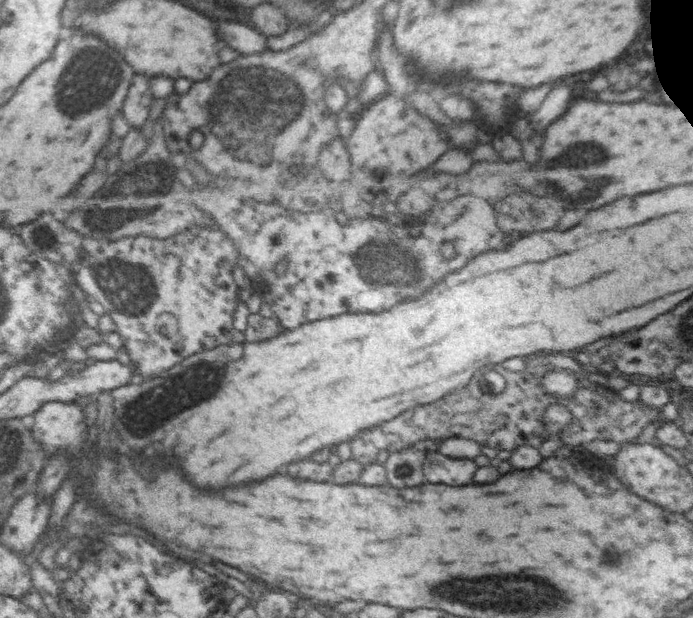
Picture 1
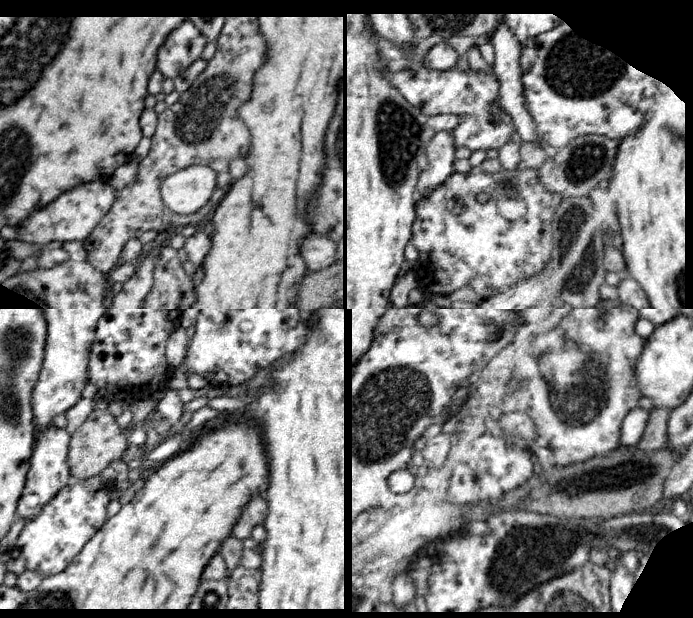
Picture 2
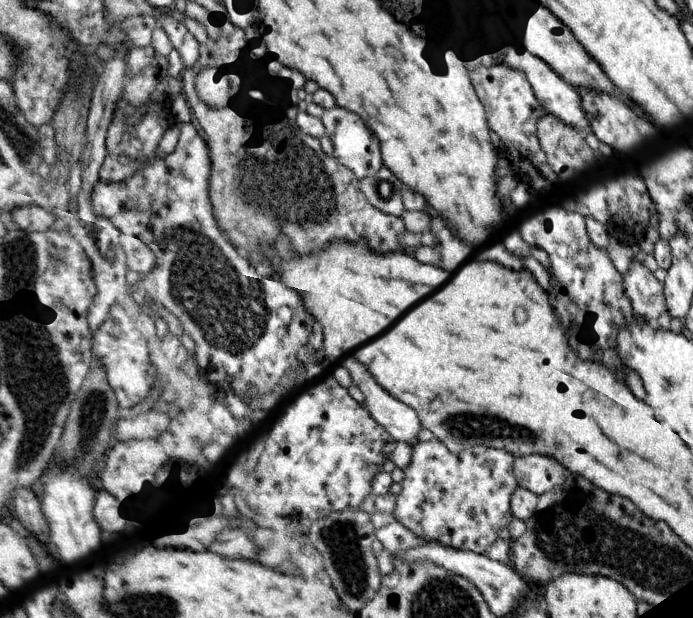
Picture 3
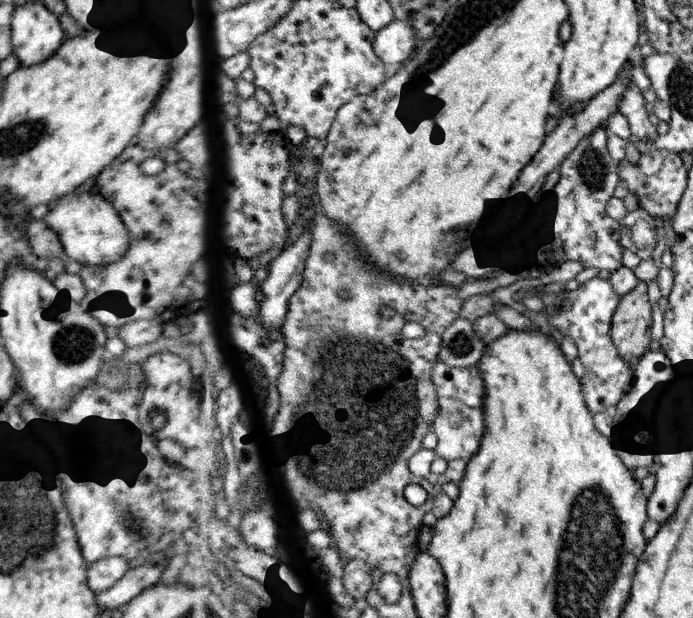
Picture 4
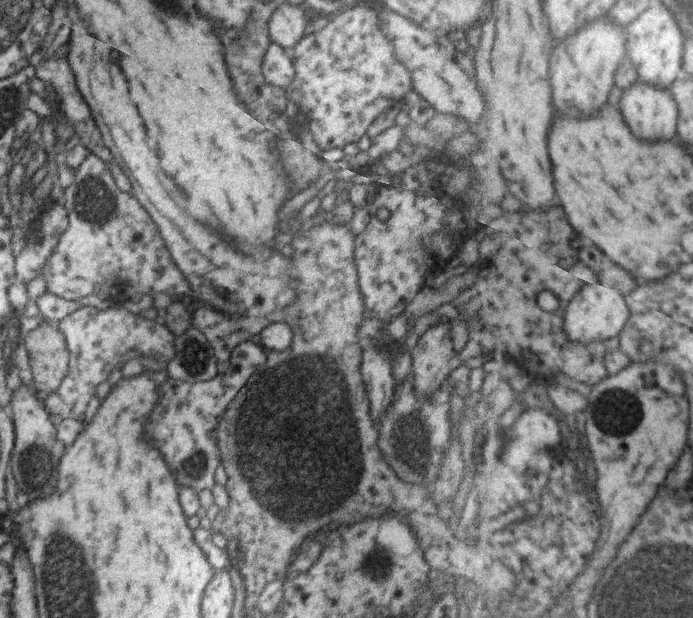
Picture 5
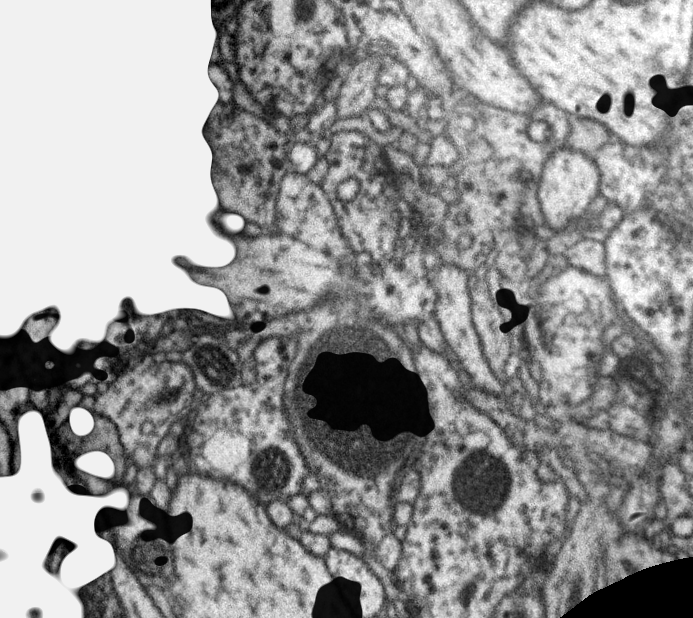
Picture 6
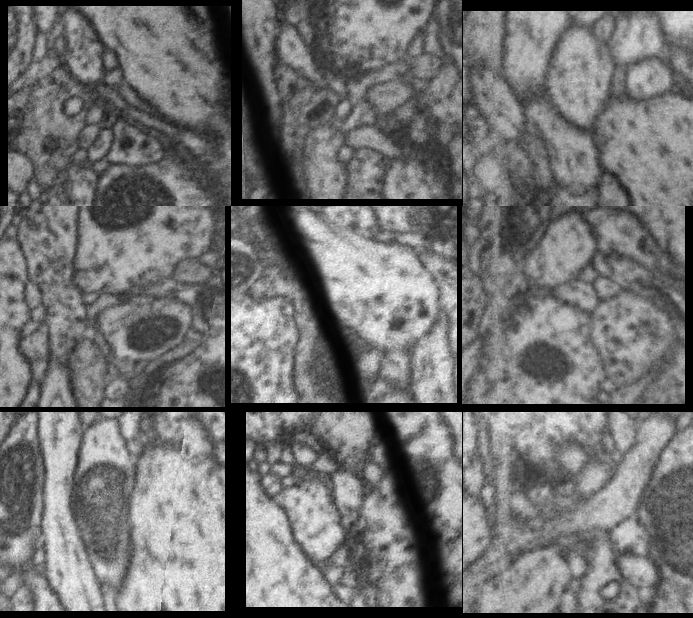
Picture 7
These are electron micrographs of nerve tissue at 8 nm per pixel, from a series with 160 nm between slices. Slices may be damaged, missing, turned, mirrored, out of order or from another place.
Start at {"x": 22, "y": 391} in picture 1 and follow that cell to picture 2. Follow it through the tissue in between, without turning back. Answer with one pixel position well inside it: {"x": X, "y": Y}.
{"x": 440, "y": 151}

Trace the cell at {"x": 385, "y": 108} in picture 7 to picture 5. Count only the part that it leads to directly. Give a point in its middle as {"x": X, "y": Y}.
{"x": 441, "y": 127}

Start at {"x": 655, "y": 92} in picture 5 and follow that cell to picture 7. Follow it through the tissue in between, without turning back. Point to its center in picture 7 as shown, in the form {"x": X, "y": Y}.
{"x": 650, "y": 79}

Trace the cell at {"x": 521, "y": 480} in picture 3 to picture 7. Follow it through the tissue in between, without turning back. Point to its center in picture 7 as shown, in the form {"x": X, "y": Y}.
{"x": 290, "y": 49}

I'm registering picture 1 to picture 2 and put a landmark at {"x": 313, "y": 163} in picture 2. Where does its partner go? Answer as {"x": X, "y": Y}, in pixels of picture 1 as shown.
{"x": 464, "y": 297}

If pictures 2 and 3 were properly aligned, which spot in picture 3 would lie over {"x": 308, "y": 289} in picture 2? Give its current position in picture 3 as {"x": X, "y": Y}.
{"x": 77, "y": 152}

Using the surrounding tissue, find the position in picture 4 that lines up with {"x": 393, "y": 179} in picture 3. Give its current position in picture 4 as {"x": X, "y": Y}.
{"x": 467, "y": 364}

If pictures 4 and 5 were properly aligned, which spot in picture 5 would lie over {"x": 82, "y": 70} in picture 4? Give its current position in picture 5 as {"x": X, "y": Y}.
{"x": 607, "y": 123}

